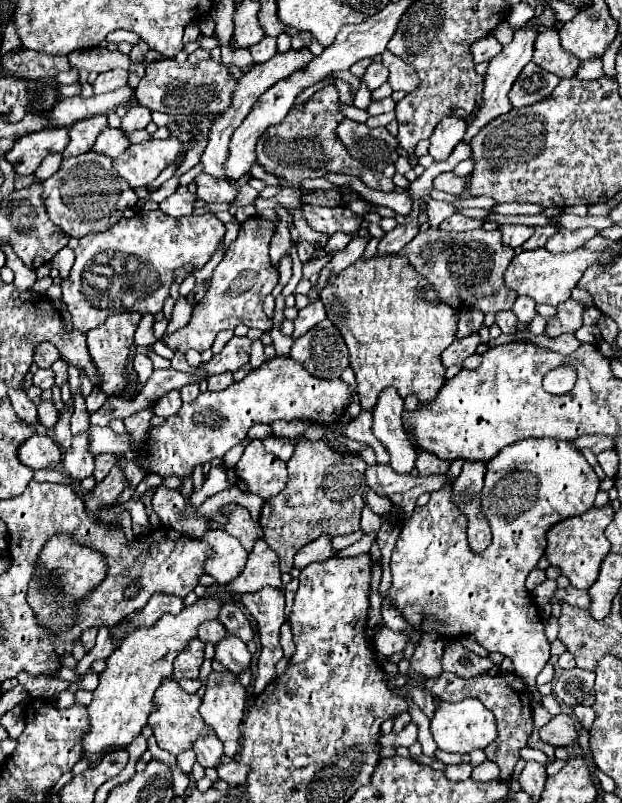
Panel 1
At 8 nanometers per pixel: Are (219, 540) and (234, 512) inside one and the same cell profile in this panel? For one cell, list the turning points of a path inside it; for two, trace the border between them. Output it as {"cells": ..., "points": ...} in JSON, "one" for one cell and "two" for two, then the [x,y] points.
{"cells":"two","points":[[224,528],[229,535],[238,539],[245,548],[245,551],[248,552]]}

